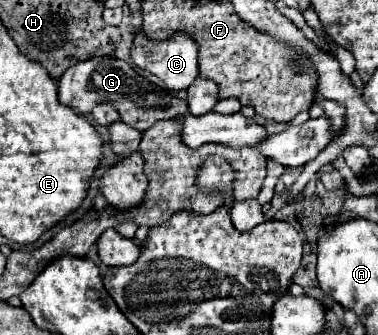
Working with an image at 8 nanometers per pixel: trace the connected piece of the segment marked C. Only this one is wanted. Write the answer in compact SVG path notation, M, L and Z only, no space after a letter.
M137 33L133 49L131 49L131 57L133 57L133 63L139 69L145 69L145 71L157 75L165 83L165 87L169 91L183 91L183 89L187 89L199 75L199 63L197 63L199 49L197 49L197 43L189 35L183 35L183 33L175 35L173 39L159 41L159 43L153 43L143 33Z

